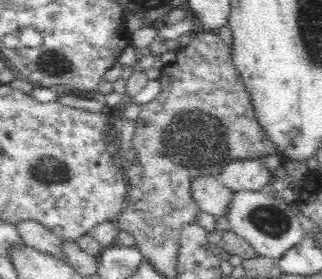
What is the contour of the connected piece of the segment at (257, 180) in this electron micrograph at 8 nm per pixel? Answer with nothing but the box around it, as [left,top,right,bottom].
[217,160,274,193]

